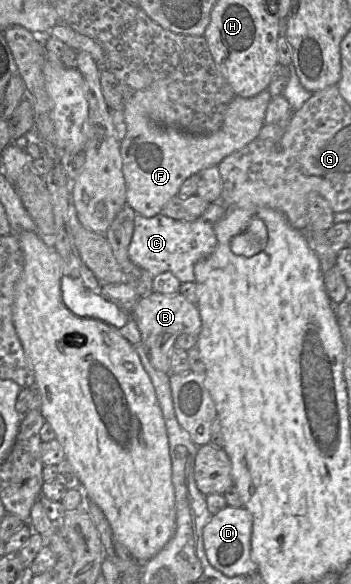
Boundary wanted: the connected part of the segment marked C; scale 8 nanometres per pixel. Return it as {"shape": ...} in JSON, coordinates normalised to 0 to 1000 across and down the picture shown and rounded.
{"shape":[[[615,342],[595,348],[575,370],[547,380],[499,377],[462,366],[430,373],[390,366],[365,426],[368,443],[387,455],[422,464],[433,476],[484,466],[516,485],[553,483],[556,452],[595,438],[618,421],[610,384],[658,356],[667,354],[650,354],[632,344]]]}

